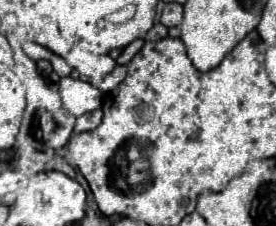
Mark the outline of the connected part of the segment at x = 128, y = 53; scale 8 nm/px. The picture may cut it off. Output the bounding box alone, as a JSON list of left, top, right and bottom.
[117,39,145,63]

